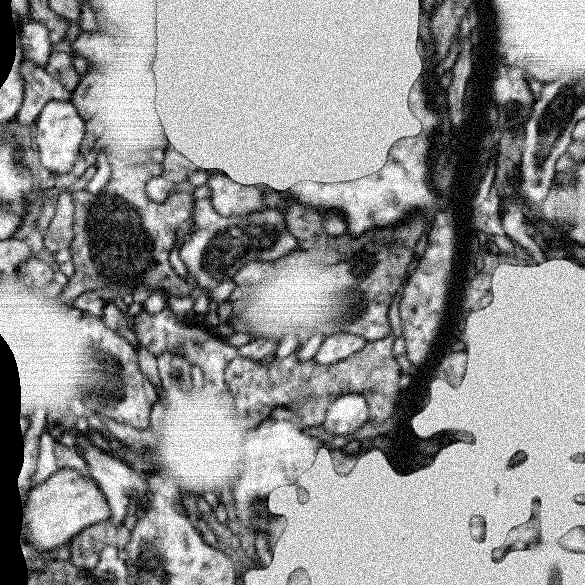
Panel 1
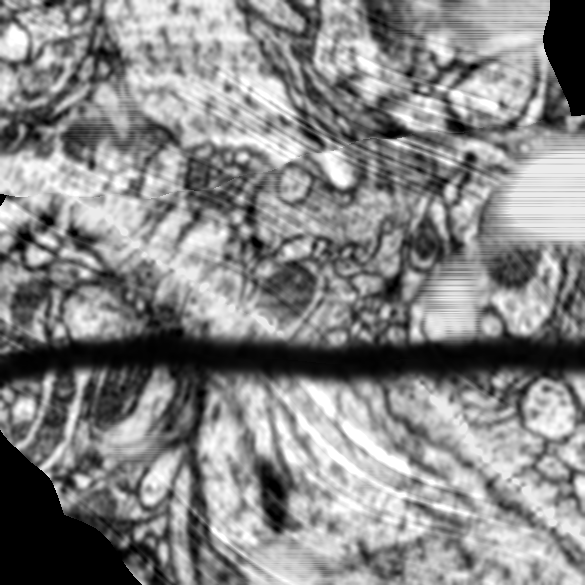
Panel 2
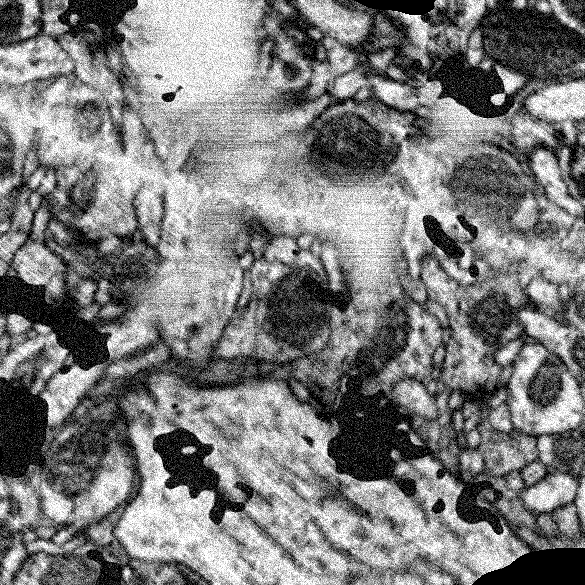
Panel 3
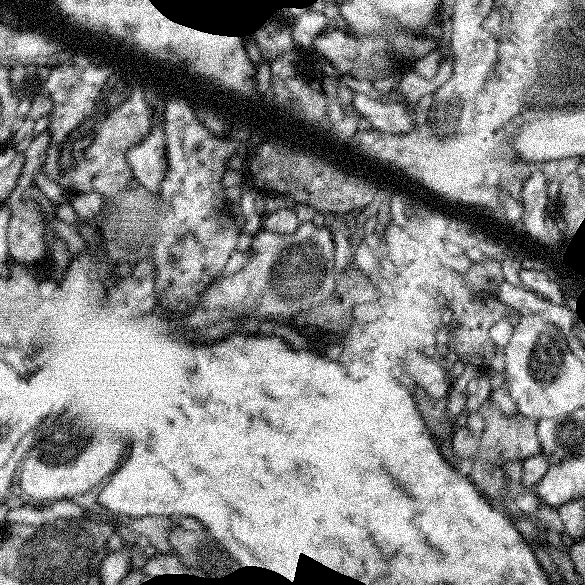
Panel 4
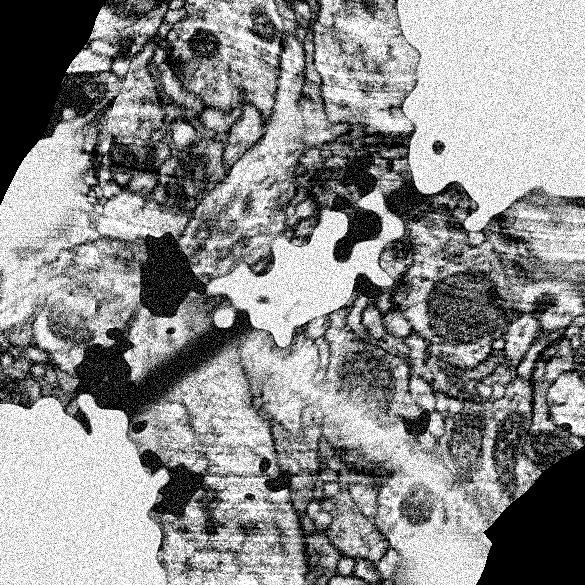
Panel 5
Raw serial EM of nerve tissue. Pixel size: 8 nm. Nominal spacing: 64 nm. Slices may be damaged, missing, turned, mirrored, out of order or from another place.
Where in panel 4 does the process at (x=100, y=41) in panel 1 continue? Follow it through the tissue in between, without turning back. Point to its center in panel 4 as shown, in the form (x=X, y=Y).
(x=570, y=479)

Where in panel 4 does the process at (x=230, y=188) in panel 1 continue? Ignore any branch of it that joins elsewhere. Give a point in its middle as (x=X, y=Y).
(x=418, y=366)

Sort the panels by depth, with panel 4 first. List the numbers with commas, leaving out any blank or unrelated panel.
4, 3, 5, 2, 1

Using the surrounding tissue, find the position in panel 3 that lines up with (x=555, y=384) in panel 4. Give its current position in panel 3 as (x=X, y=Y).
(x=550, y=404)

